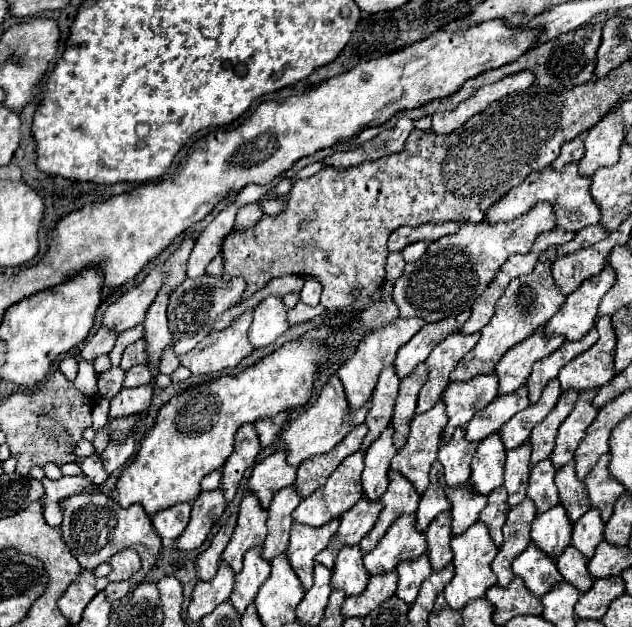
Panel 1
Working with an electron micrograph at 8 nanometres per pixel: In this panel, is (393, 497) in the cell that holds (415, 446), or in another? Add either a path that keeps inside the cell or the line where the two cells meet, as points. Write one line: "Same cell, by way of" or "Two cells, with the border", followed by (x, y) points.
Two cells, with the border (389, 471), (399, 472), (412, 484), (414, 490), (421, 495)

